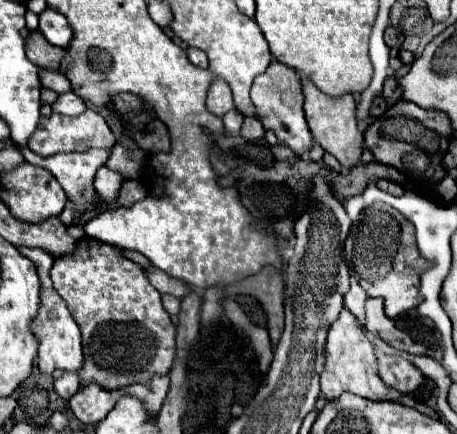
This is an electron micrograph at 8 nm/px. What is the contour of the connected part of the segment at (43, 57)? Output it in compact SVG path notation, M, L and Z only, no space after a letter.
M32 31L26 37L26 55L30 57L30 61L34 65L38 65L40 69L52 69L52 71L60 71L60 63L64 59L64 49L50 45L42 33Z

